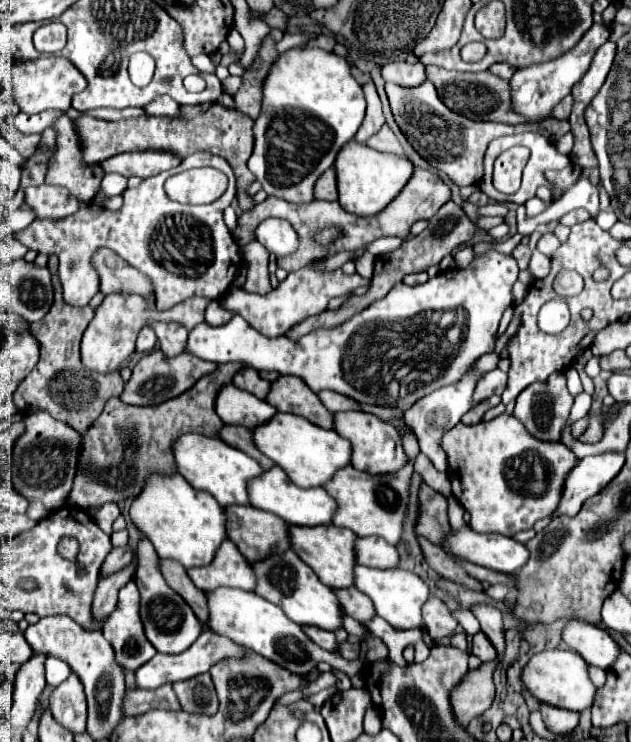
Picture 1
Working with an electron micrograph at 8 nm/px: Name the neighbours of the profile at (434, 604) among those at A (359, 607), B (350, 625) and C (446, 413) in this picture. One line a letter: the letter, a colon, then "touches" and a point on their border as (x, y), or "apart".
A: apart
B: apart
C: apart

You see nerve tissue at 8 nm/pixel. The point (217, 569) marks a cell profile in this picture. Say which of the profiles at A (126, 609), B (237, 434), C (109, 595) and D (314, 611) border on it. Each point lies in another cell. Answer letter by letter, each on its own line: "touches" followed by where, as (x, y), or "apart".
A: apart
B: apart
C: apart
D: touches (255, 575)

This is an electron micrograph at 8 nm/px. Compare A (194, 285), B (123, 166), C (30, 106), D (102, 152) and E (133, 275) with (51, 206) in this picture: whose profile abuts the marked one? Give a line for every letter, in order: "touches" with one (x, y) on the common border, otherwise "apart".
A: touches (59, 216)
B: apart
C: apart
D: apart
E: apart

